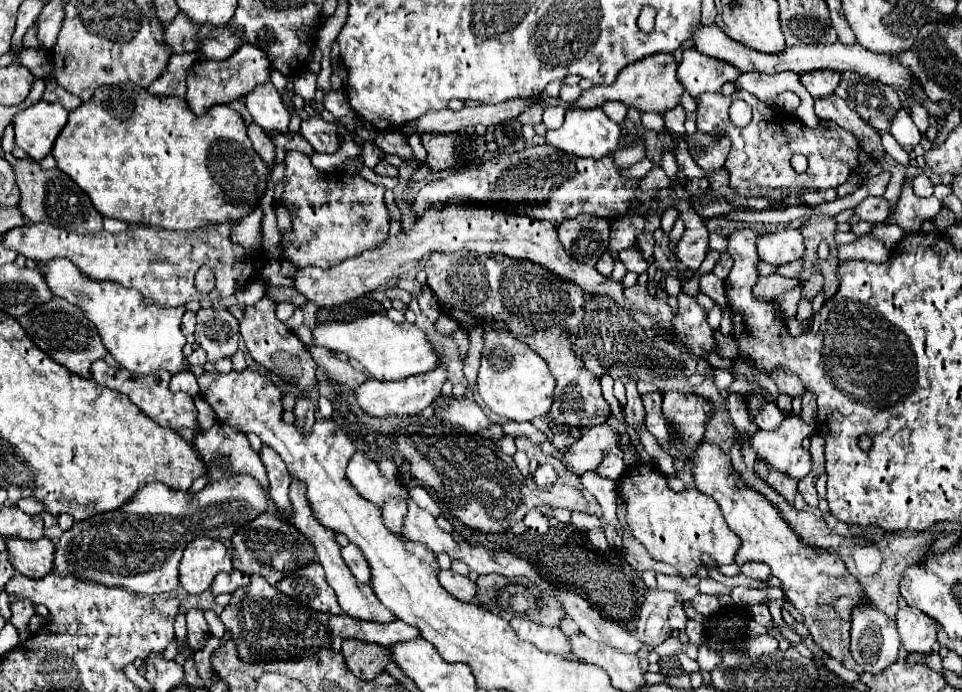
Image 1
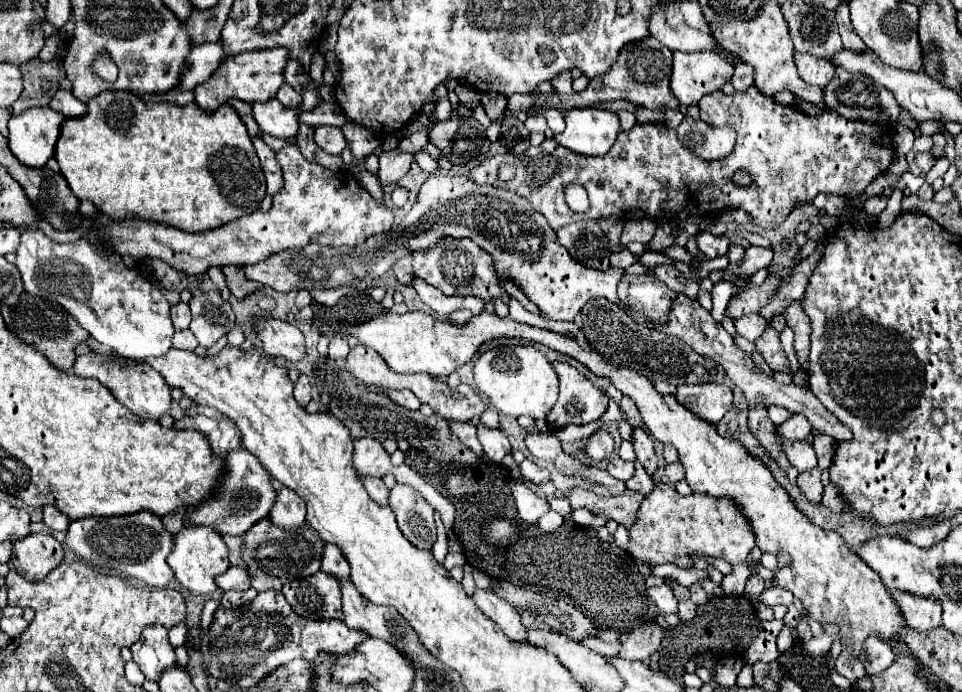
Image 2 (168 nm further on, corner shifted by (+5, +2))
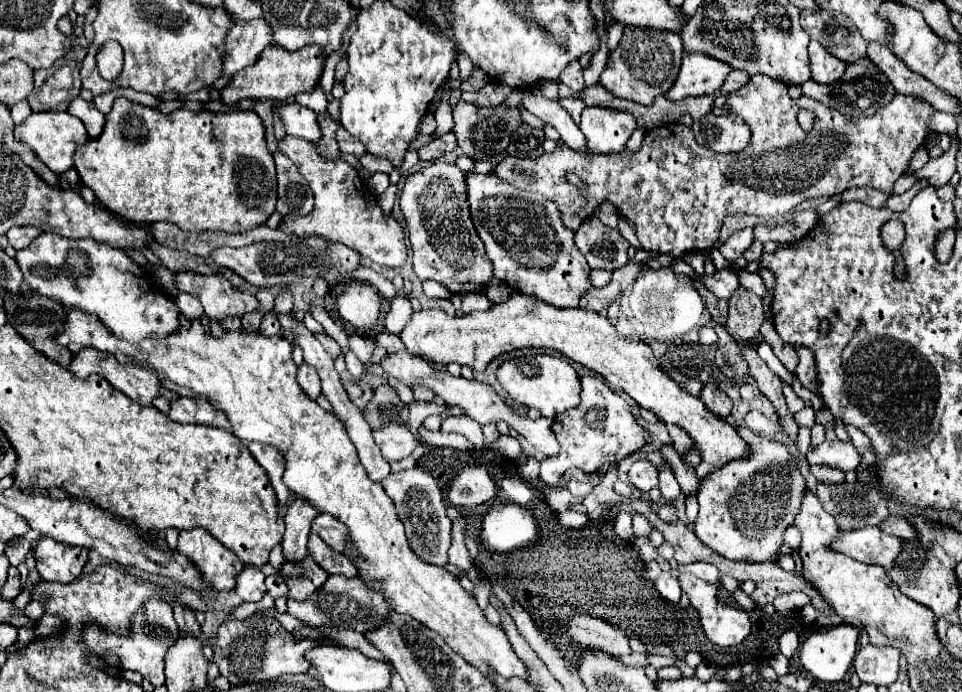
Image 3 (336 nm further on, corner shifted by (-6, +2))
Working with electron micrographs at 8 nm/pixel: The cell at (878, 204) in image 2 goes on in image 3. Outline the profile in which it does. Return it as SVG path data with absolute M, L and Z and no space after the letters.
M916 179L916 183L914 183L906 193L902 193L902 195L892 195L892 197L888 199L886 207L892 209L892 211L898 211L898 213L904 211L904 209L910 205L912 197L914 197L920 189L924 189L924 187L928 187L928 181L926 181L926 179Z

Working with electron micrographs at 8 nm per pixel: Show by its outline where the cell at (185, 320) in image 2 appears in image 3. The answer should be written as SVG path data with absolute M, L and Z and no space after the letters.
M178 293L178 295L176 295L176 305L178 305L178 309L180 309L188 319L200 317L200 315L204 313L200 301L196 301L196 297L192 297L190 293Z

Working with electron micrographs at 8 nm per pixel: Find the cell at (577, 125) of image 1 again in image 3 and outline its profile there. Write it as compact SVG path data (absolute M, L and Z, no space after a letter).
M586 107L582 111L580 129L594 153L614 153L624 149L624 143L636 129L636 119L626 111Z

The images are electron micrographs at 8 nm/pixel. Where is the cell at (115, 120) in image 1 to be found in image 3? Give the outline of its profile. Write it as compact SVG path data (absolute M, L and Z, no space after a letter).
M116 97L112 111L106 115L102 135L76 151L74 167L100 203L132 223L172 221L184 231L244 233L264 225L276 205L274 157L266 149L264 125L254 111L212 113L178 109L164 115L126 97Z

